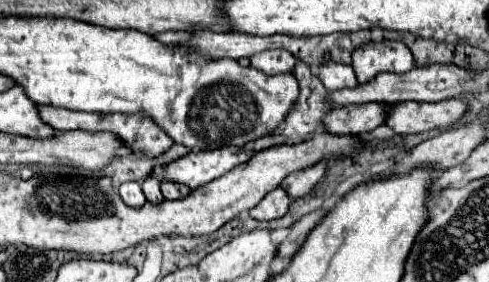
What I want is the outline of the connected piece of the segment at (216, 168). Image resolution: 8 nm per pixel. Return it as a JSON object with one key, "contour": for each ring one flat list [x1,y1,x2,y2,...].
{"contour":[[269,135,269,137,263,137,263,139,255,139,255,141,247,143,245,147,219,147,219,149,191,151,191,153,187,153,185,157,179,157,179,159,171,161,169,165,155,167,151,175,157,177,159,181,181,183,181,185,187,185,189,189,197,189,197,187,205,185,207,181,213,181,213,179,225,175,227,171,231,171,233,167,237,167,237,165,249,161,257,151,261,151,261,149,269,149,269,147,275,147,275,145,285,145,285,143,289,143,289,139,283,139,283,135]]}

